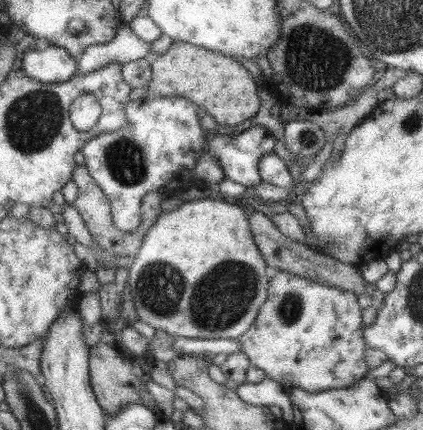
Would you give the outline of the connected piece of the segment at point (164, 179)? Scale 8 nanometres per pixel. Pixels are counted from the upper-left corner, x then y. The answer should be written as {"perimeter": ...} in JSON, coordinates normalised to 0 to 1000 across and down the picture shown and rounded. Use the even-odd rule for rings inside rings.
{"perimeter":[[[350,223],[324,233],[303,233],[293,253],[300,274],[300,291],[293,298],[281,298],[270,307],[229,312],[196,335],[189,347],[201,367],[201,381],[196,384],[258,465],[260,507],[279,537],[314,537],[333,516],[331,472],[348,447],[376,447],[388,458],[397,458],[418,444],[470,430],[478,437],[494,435],[501,447],[518,447],[522,456],[532,456],[532,465],[539,460],[558,465],[589,449],[586,437],[572,428],[560,428],[560,421],[541,419],[537,412],[530,412],[518,426],[489,433],[452,400],[466,367],[489,353],[494,335],[489,321],[480,316],[478,295],[463,270],[463,253],[461,242],[428,226],[362,228]]]}

